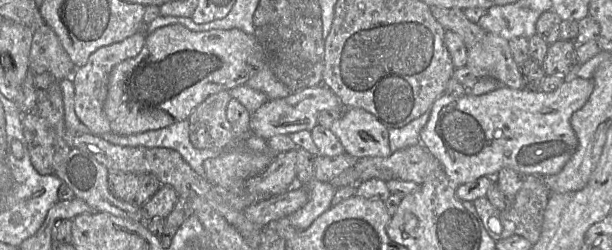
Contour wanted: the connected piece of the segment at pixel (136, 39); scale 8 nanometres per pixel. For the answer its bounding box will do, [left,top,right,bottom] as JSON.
[73,29,146,135]

